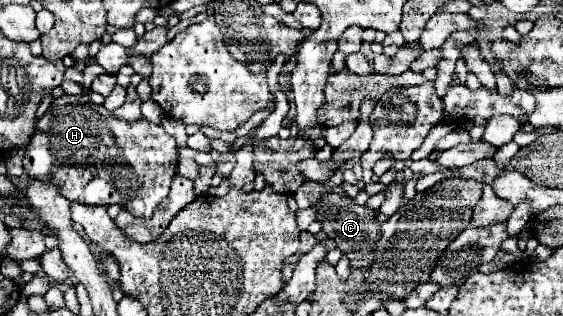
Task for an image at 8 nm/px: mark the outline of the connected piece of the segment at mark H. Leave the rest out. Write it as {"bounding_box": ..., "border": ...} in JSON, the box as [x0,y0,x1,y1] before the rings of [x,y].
{"bounding_box":[24,94,176,218],"border":[[[64,94],[56,102],[52,102],[48,112],[38,120],[36,134],[30,140],[30,146],[26,146],[24,156],[26,174],[32,178],[40,178],[44,182],[54,182],[56,186],[60,186],[60,194],[64,194],[68,200],[76,200],[80,204],[90,206],[118,204],[138,218],[150,218],[158,202],[168,196],[172,178],[176,176],[176,164],[176,140],[174,136],[166,134],[166,130],[160,124],[152,124],[144,118],[138,122],[122,122],[108,114],[104,106],[92,104],[86,94]]]}

